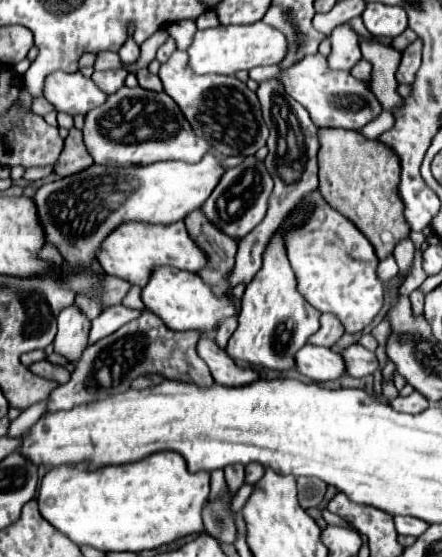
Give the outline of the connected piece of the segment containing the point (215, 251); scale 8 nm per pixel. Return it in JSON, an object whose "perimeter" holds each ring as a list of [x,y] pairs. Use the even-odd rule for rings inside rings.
{"perimeter":[[[201,209],[189,213],[185,217],[185,225],[191,233],[191,239],[209,255],[209,263],[199,271],[199,275],[213,287],[215,295],[225,295],[227,283],[223,283],[223,279],[235,263],[237,243],[229,235],[219,231],[219,227],[215,227]]]}

